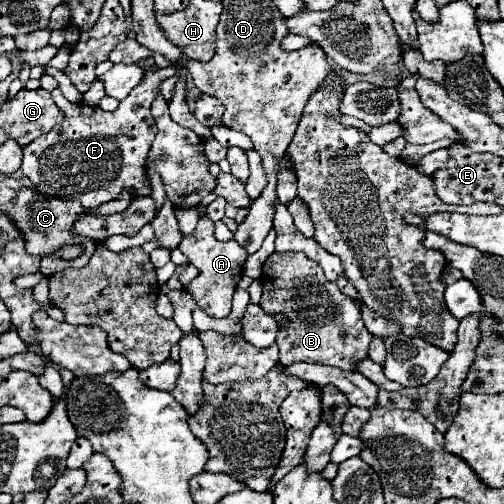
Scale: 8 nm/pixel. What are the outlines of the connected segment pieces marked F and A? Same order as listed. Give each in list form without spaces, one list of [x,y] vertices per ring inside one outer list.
[[[141,66],[145,76],[131,90],[131,94],[119,102],[115,112],[103,112],[101,108],[91,108],[87,104],[69,102],[59,90],[53,90],[53,100],[65,114],[63,124],[55,130],[33,140],[23,148],[23,174],[35,184],[43,194],[61,200],[79,200],[85,208],[103,206],[123,190],[135,190],[135,194],[151,194],[151,184],[147,184],[145,160],[155,138],[155,118],[151,114],[151,104],[159,96],[159,84],[175,74],[175,68]]]
[[[199,218],[195,232],[189,236],[183,236],[183,240],[179,242],[179,250],[189,258],[193,266],[201,270],[201,274],[185,286],[185,290],[195,298],[197,306],[205,310],[209,316],[229,316],[231,298],[237,288],[237,282],[243,276],[243,264],[247,260],[245,250],[235,240],[219,242],[213,236],[213,222],[209,218]]]

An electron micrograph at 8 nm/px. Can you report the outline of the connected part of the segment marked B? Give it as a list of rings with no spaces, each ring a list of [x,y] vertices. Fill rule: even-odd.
[[[273,252],[263,264],[259,282],[263,286],[259,306],[265,314],[283,314],[289,322],[287,328],[279,324],[277,334],[277,344],[281,348],[279,362],[283,366],[317,362],[341,370],[355,370],[357,360],[367,358],[367,348],[373,336],[363,324],[359,304],[347,298],[335,282],[329,282],[323,268],[317,262],[311,262],[303,252]]]

